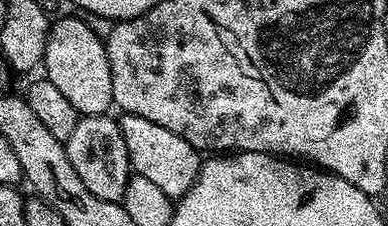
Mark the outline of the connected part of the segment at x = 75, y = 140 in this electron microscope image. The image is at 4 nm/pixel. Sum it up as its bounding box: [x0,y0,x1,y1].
[64,115,132,202]

